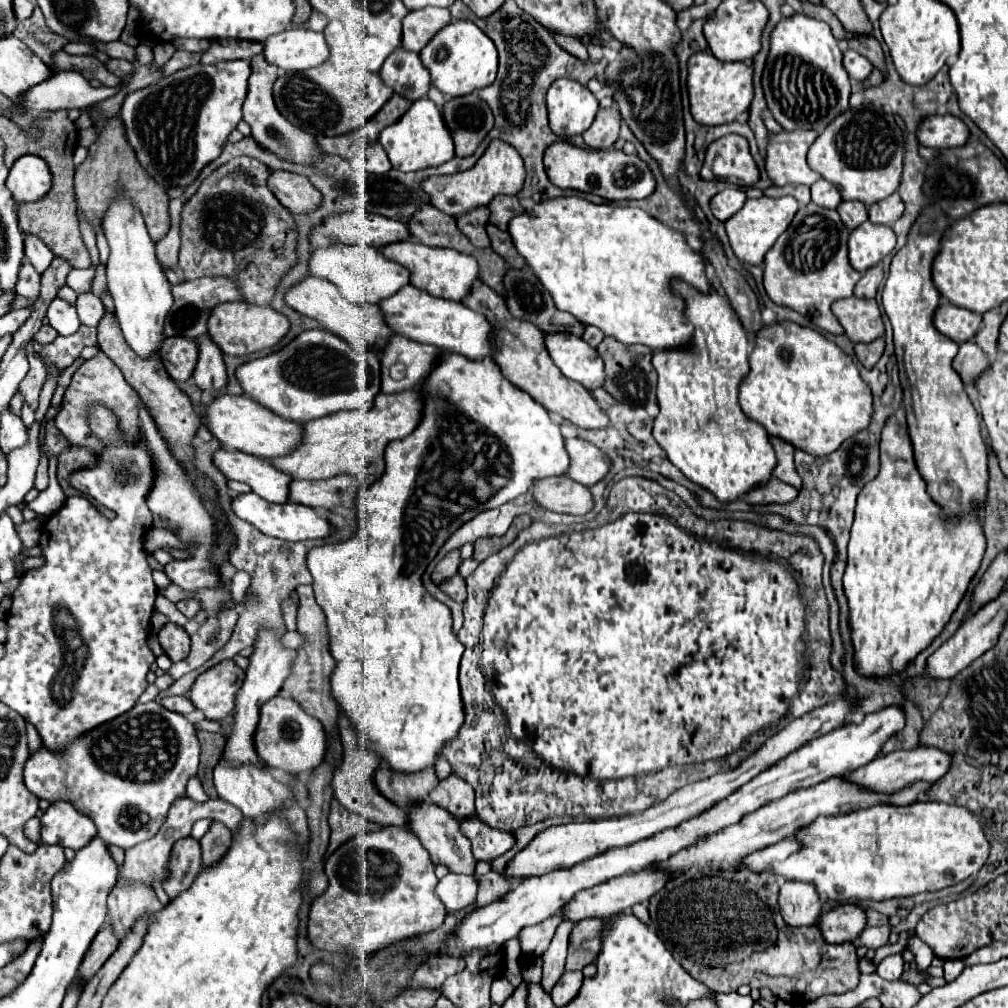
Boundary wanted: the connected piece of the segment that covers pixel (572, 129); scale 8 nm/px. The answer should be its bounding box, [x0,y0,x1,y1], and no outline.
[548,78,598,138]

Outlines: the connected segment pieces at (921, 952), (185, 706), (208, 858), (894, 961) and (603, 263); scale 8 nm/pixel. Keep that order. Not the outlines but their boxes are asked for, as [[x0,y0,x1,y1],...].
[[907,936,934,971],[162,696,194,714],[200,822,232,868],[876,950,904,980],[508,196,712,350]]

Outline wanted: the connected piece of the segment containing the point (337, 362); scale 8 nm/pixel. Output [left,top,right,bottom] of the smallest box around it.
[236,328,380,424]

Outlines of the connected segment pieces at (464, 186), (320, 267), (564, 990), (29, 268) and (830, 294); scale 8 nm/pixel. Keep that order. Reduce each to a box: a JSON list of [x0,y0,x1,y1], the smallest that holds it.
[[420,140,524,216],[308,244,410,304],[550,970,582,1006],[16,260,40,300],[764,202,860,334]]

